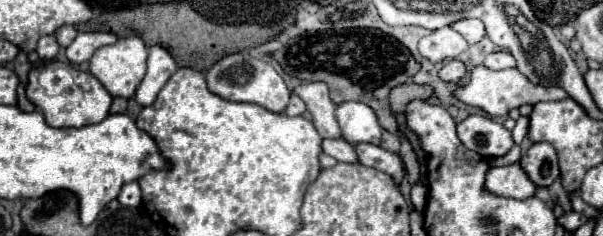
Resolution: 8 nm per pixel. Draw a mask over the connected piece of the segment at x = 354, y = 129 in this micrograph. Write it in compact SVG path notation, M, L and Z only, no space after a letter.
M364 102L338 104L336 106L336 120L340 124L344 140L348 140L350 144L370 142L370 144L378 146L382 140L382 128L376 120L376 114Z

